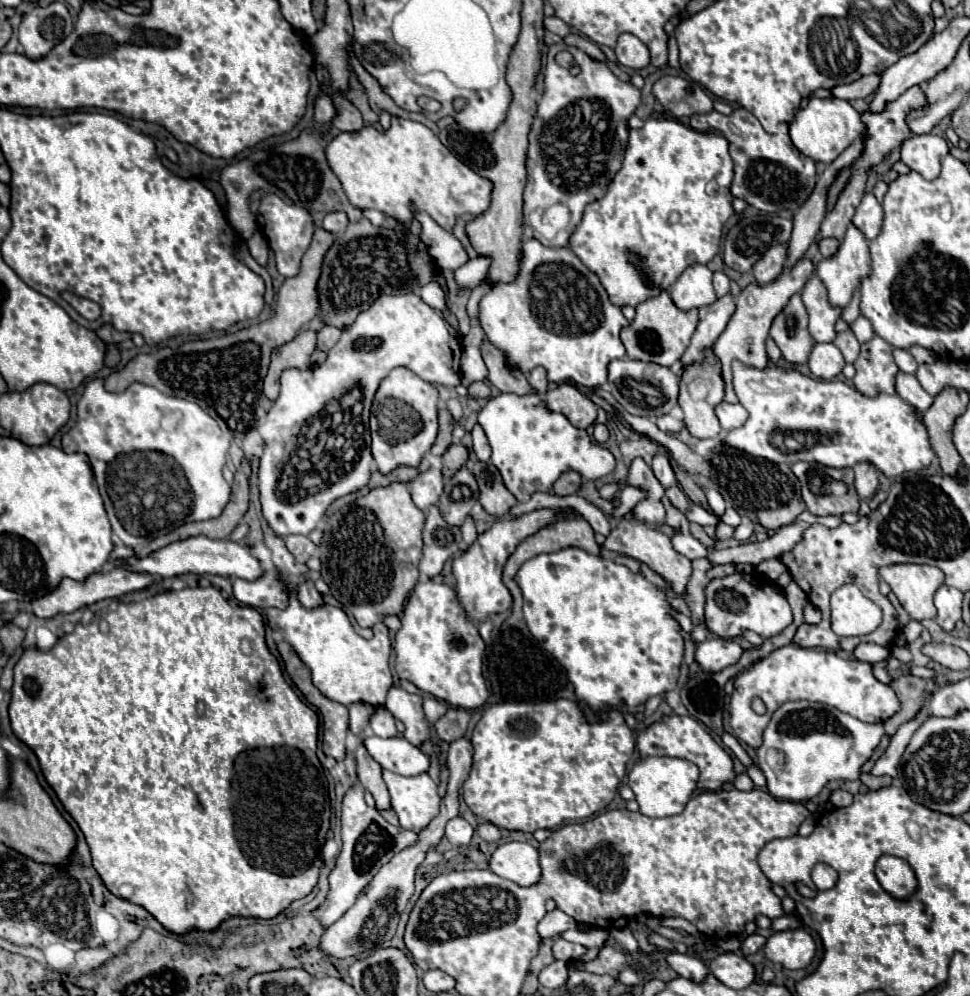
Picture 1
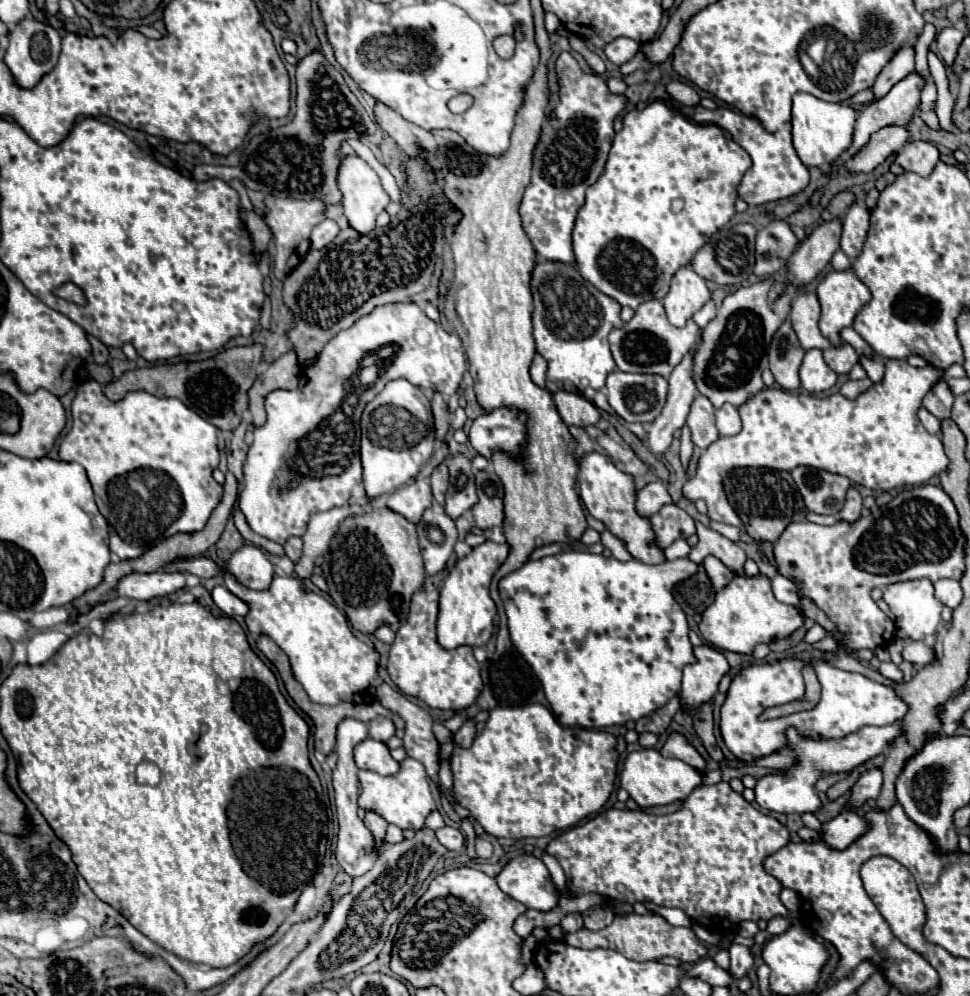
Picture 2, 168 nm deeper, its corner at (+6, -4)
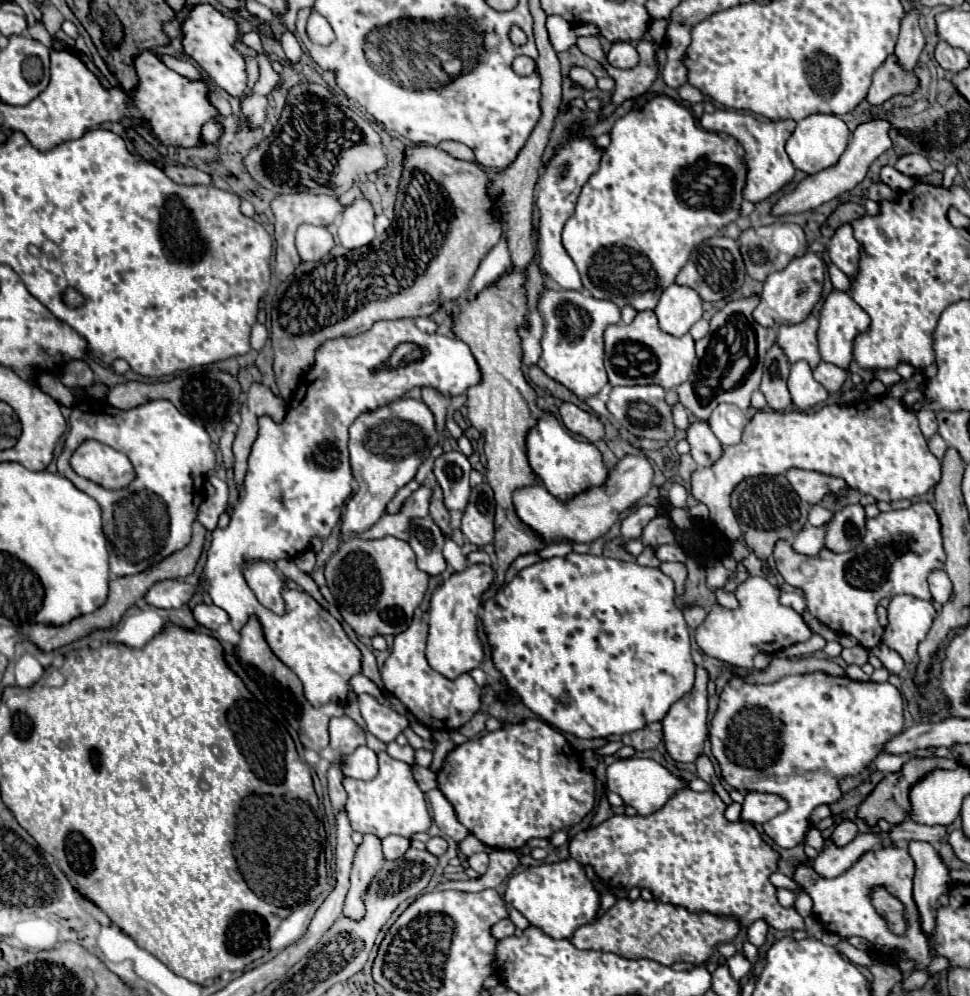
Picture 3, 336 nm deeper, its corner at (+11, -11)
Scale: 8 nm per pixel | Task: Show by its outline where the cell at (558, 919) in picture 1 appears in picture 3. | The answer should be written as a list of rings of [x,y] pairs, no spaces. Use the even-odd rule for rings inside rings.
[[[506,918],[506,920],[500,920],[500,924],[496,924],[496,926],[492,928],[492,934],[496,936],[496,940],[504,940],[504,938],[512,936],[512,934],[514,934],[514,930],[516,930],[514,922]]]

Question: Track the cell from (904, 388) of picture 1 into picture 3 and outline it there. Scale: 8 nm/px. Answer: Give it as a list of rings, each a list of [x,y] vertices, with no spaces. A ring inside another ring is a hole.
[[[934,434],[932,438],[928,438],[928,448],[930,448],[930,452],[932,452],[936,458],[942,458],[944,452],[946,452],[946,448],[948,448],[948,444],[942,440],[940,434]]]

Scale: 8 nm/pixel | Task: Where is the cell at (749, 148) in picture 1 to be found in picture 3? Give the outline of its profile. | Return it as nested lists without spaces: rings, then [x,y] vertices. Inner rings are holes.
[[[716,110],[714,114],[702,114],[700,126],[704,130],[710,130],[710,132],[728,134],[728,136],[736,138],[740,142],[740,146],[744,148],[744,152],[746,152],[744,158],[746,158],[746,166],[748,166],[746,186],[742,190],[744,200],[748,200],[752,204],[762,202],[768,196],[782,190],[788,182],[792,182],[796,168],[790,162],[790,158],[784,150],[784,144],[786,144],[788,136],[794,132],[794,126],[796,126],[794,120],[780,120],[780,122],[762,120],[760,122],[758,118],[754,118],[750,114],[740,114],[740,112],[734,112],[734,110]]]

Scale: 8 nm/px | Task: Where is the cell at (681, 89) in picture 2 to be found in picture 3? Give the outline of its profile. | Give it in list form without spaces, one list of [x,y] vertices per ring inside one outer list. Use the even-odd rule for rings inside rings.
[[[690,84],[680,86],[680,88],[678,88],[678,96],[680,96],[684,102],[688,102],[688,104],[696,104],[696,102],[702,102],[702,100],[704,100],[704,96],[700,94],[700,90],[692,88]]]

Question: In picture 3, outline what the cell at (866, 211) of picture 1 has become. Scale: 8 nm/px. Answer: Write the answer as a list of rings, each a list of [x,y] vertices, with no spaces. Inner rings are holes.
[[[842,224],[828,244],[828,256],[830,260],[846,274],[854,276],[858,272],[858,258],[860,258],[860,244],[854,240],[850,224]]]

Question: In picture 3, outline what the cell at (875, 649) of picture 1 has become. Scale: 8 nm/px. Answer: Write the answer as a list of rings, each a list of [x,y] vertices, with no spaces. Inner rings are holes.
[[[862,646],[844,648],[844,650],[842,650],[842,658],[844,658],[846,664],[858,664],[858,666],[862,666],[862,664],[866,664],[866,660],[868,660],[868,652],[866,652]]]

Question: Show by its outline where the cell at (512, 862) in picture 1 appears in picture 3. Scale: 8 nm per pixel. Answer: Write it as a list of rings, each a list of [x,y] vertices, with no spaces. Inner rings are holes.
[[[572,858],[556,864],[530,866],[510,876],[504,900],[550,938],[570,938],[578,926],[590,924],[598,912],[598,894],[588,882],[584,868]]]

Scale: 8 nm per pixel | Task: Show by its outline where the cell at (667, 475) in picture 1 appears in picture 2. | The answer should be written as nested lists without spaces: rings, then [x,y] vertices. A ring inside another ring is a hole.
[[[655,481],[655,483],[649,483],[647,487],[643,487],[639,493],[637,493],[637,503],[635,503],[635,509],[641,517],[651,517],[655,515],[663,505],[669,505],[671,503],[671,497],[667,493],[667,487],[663,481]]]

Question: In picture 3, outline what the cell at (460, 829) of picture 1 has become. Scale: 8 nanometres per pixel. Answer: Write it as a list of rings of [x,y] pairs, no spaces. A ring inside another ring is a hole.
[[[434,836],[434,838],[430,838],[426,842],[426,850],[436,854],[436,856],[442,856],[446,852],[446,848],[448,848],[448,842],[444,838],[440,838],[440,836]]]

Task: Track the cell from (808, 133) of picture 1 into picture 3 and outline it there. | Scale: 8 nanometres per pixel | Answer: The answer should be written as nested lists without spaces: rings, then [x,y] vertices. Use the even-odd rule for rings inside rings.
[[[810,114],[796,124],[796,130],[786,142],[786,152],[798,170],[806,174],[816,174],[836,164],[836,160],[842,156],[842,152],[848,146],[848,138],[850,138],[850,130],[842,118],[834,114]]]

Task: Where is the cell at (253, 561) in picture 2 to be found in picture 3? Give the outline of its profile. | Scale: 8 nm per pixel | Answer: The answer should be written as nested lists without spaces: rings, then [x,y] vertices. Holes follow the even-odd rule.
[[[250,562],[244,568],[244,580],[258,598],[262,606],[276,614],[284,614],[284,600],[282,600],[282,580],[278,578],[276,570],[268,562]]]

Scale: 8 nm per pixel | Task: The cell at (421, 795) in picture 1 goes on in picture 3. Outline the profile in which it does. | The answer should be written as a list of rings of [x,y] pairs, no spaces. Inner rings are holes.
[[[386,752],[378,754],[378,776],[374,780],[356,780],[344,778],[344,788],[348,792],[346,814],[354,830],[362,834],[376,834],[378,838],[386,838],[390,834],[398,834],[410,838],[414,832],[428,832],[432,818],[428,814],[424,792],[418,788],[410,766],[406,762],[390,758]]]

